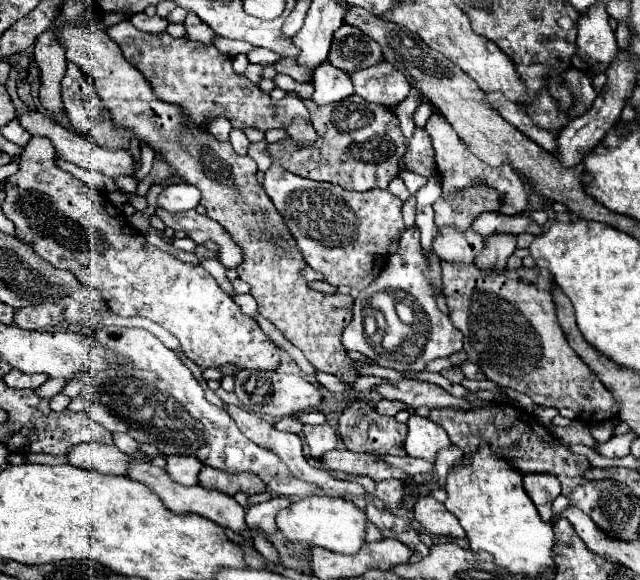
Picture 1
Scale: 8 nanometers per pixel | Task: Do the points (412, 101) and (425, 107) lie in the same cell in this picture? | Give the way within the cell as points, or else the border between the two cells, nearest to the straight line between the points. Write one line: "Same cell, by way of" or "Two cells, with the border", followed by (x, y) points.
Two cells, with the border (416, 129), (413, 120), (413, 114), (415, 113), (415, 110), (419, 107), (419, 104), (421, 104), (422, 99)

